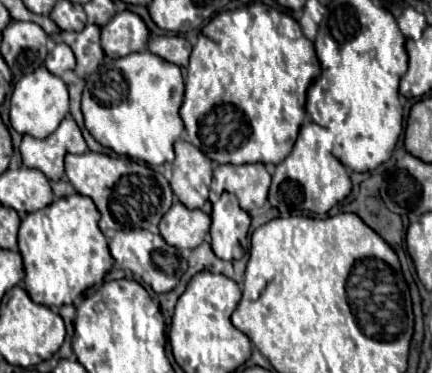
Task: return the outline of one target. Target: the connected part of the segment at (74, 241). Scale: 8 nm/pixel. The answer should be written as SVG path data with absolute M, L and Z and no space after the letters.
M73 193L69 197L57 199L45 209L39 209L35 213L29 213L21 221L21 229L18 232L18 250L23 257L23 269L25 269L25 291L35 303L43 303L45 307L61 307L65 303L73 303L81 293L85 293L89 287L103 281L103 277L113 267L113 257L107 247L107 239L97 227L99 223L99 211L95 203L79 193Z

